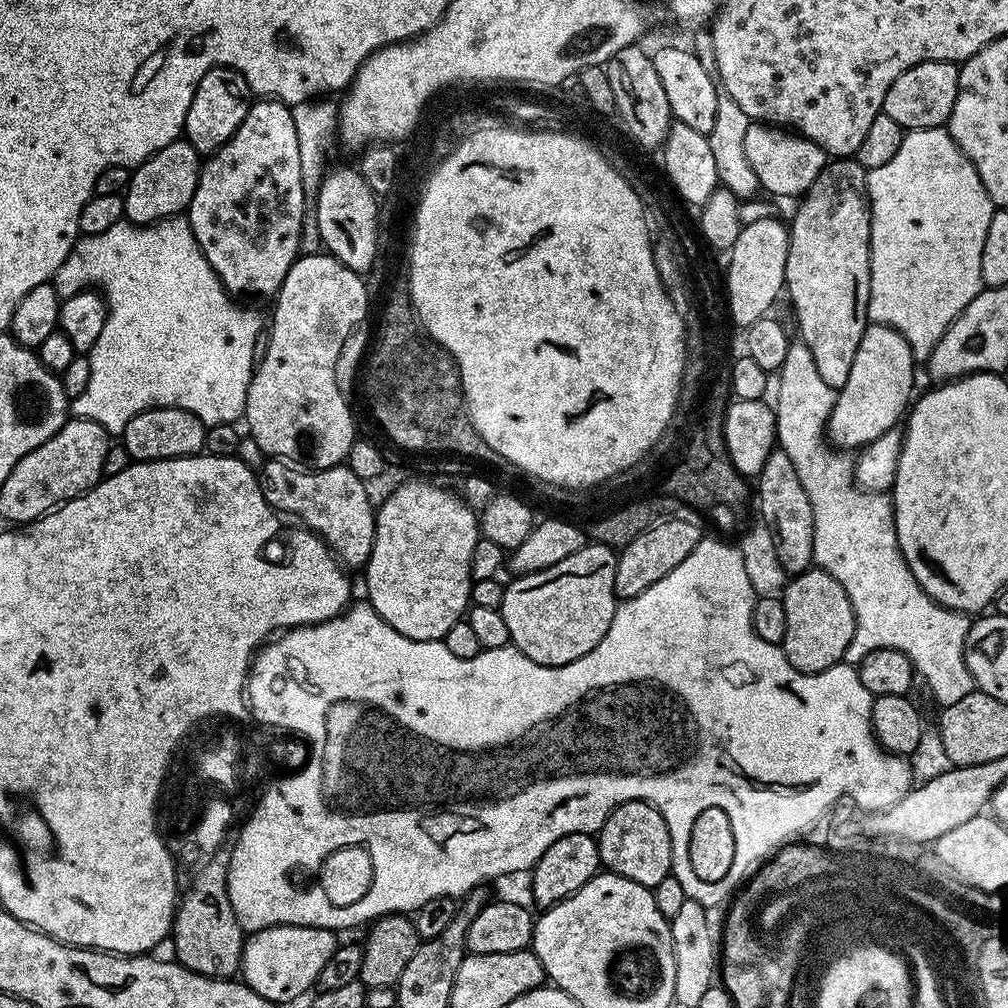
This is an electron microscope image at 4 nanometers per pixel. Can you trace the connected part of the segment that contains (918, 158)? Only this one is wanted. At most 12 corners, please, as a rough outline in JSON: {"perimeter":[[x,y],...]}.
{"perimeter":[[947,127],[868,172],[868,319],[927,361],[985,287],[992,199]]}

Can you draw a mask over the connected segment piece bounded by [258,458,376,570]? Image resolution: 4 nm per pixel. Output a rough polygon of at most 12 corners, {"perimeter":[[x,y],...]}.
{"perimeter":[[275,458],[266,502],[315,532],[349,569],[376,533],[369,485],[344,464]]}

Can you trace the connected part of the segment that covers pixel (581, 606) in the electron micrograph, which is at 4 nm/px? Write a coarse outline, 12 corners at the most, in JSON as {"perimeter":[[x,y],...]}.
{"perimeter":[[588,542],[517,575],[499,608],[511,647],[558,669],[618,607],[611,547]]}

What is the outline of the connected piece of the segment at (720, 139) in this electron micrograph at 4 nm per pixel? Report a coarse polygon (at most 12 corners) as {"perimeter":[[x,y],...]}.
{"perimeter":[[711,29],[691,49],[718,94],[706,135],[720,184],[739,199],[760,188],[746,158],[752,121],[722,85]]}

